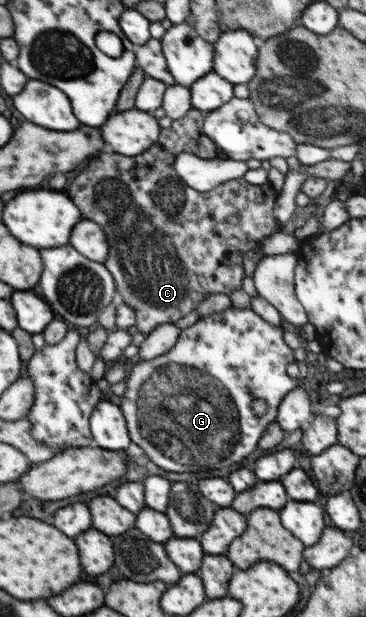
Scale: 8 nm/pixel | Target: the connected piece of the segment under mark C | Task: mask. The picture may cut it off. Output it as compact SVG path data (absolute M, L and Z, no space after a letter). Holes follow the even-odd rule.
M194 108L190 109L182 118L173 121L172 127L164 128L160 130L160 135L157 141L152 144L148 150L138 154L138 156L122 156L122 154L100 154L98 158L94 158L70 184L68 188L68 196L72 198L72 202L80 208L82 216L88 218L88 220L94 220L102 226L106 238L108 238L108 244L112 246L104 266L111 272L111 276L114 276L115 285L117 291L122 295L123 302L134 309L136 317L136 326L139 328L140 333L150 333L159 324L165 322L176 322L180 318L184 318L186 314L190 314L190 311L196 310L197 306L211 294L225 294L229 295L234 289L240 289L242 286L242 280L244 280L245 274L243 270L242 257L248 252L248 250L254 250L260 248L263 244L263 240L280 232L284 227L275 217L274 205L277 199L277 190L268 182L263 185L250 184L244 177L235 178L226 184L218 185L216 188L197 194L192 188L189 188L187 183L178 176L176 169L174 168L174 161L181 152L192 153L201 156L203 159L214 158L216 154L216 145L214 141L208 136L202 134L202 125L204 116L201 115L202 111ZM196 274L196 290L192 288L190 290L190 282L192 282L192 276Z

